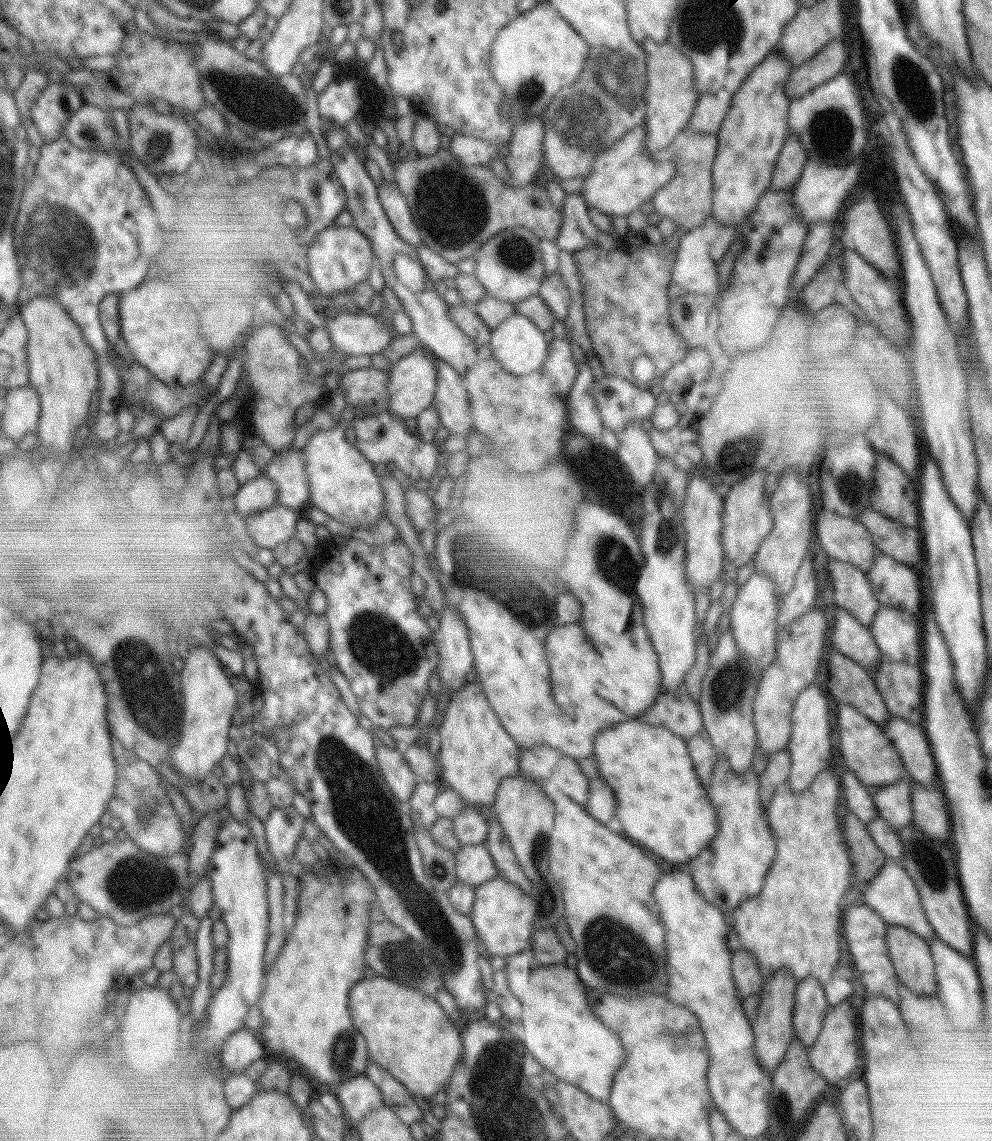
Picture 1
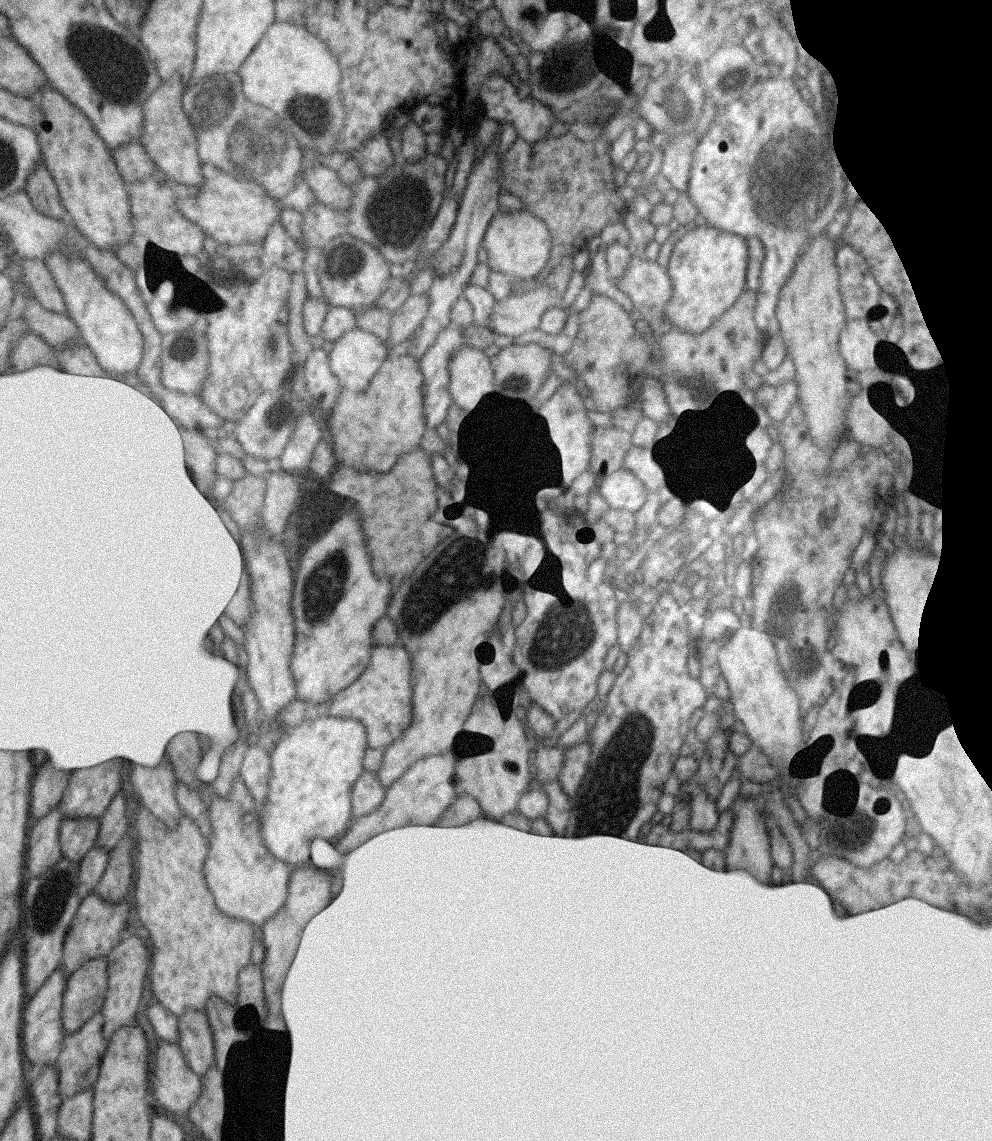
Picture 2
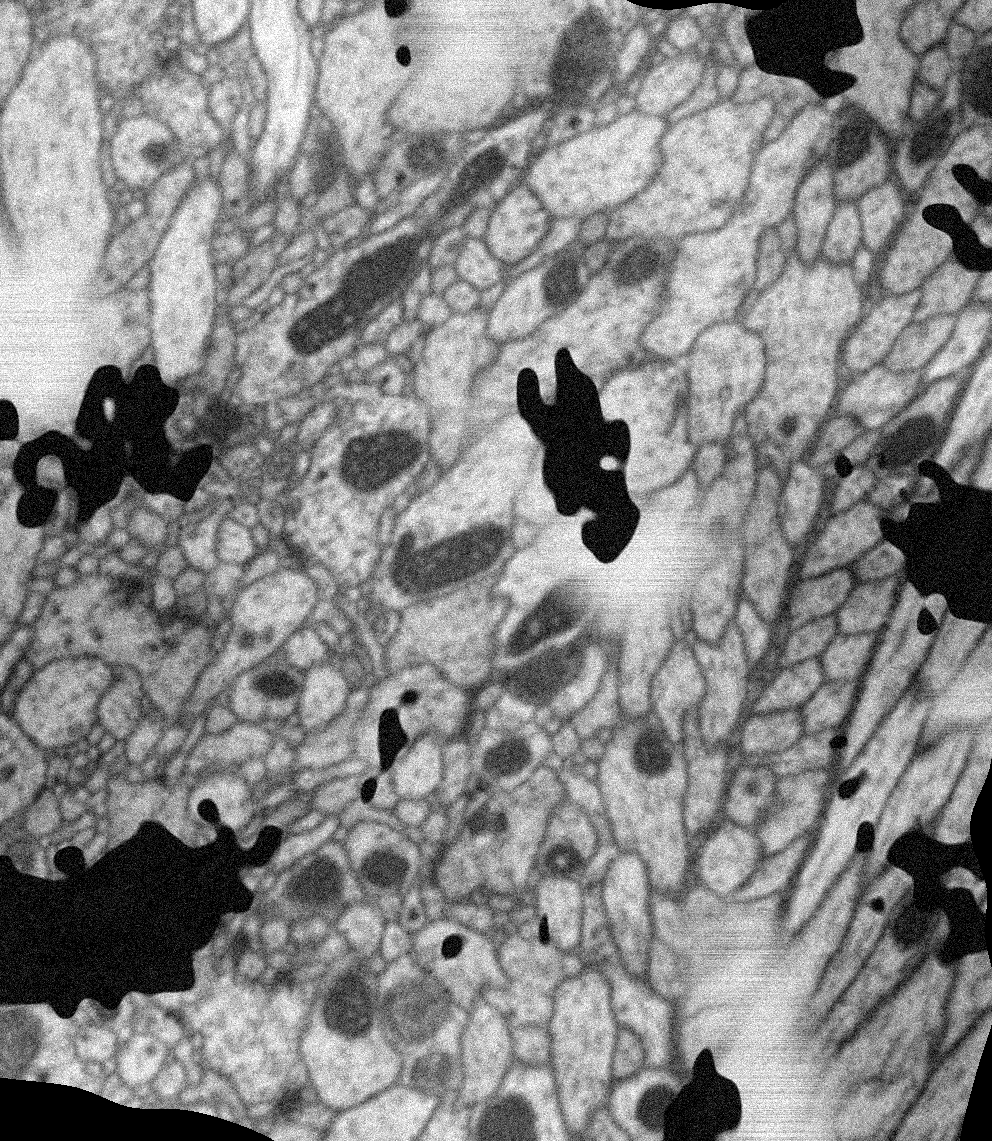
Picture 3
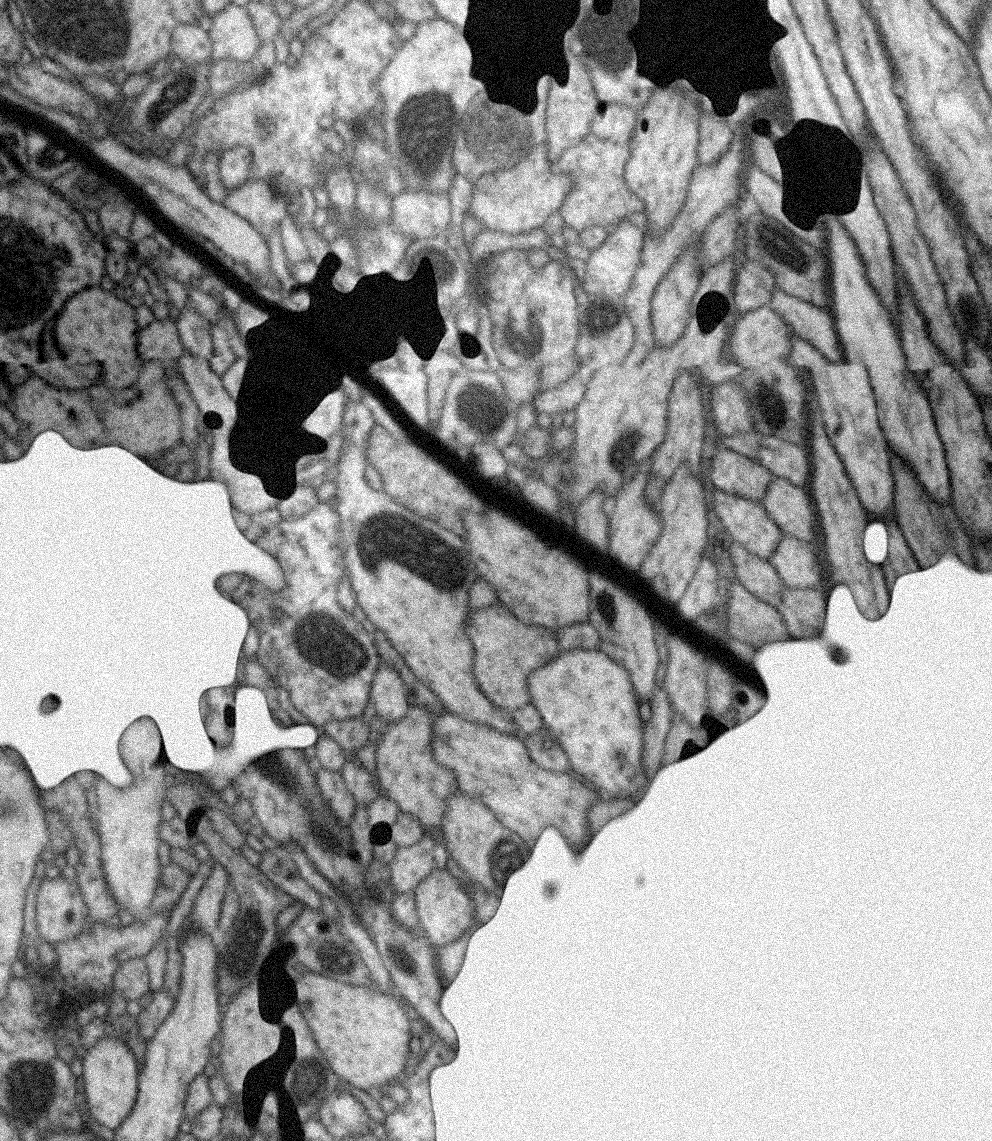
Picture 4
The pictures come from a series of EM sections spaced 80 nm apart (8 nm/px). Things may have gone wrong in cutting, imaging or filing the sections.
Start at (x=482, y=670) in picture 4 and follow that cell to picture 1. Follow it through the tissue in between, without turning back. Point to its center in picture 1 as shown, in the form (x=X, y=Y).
(x=580, y=679)

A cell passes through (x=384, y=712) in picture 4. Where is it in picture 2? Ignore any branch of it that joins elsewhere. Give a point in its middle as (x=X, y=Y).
(x=499, y=671)

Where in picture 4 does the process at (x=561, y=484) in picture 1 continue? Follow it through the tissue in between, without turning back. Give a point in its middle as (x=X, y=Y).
(x=431, y=477)

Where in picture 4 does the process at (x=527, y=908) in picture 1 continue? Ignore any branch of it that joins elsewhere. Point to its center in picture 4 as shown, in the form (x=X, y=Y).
(x=444, y=912)

